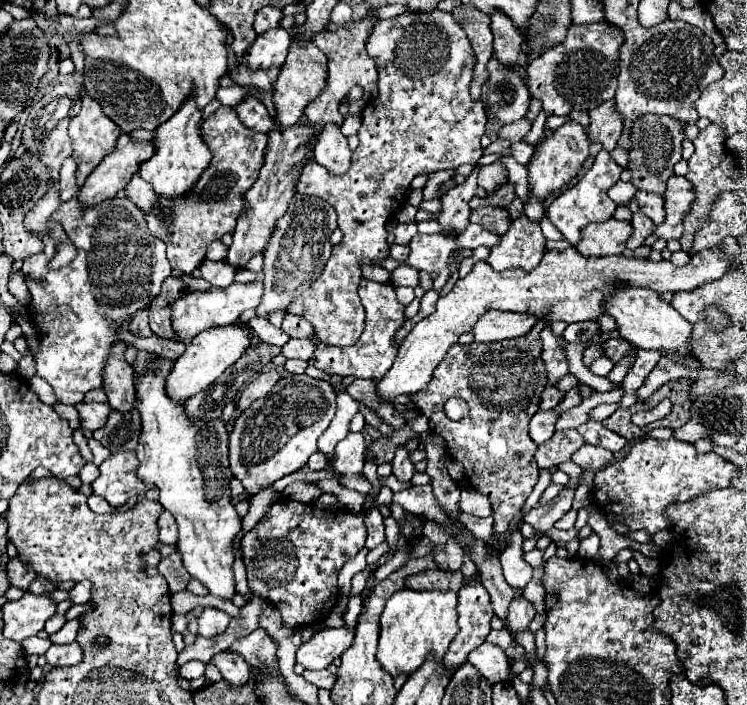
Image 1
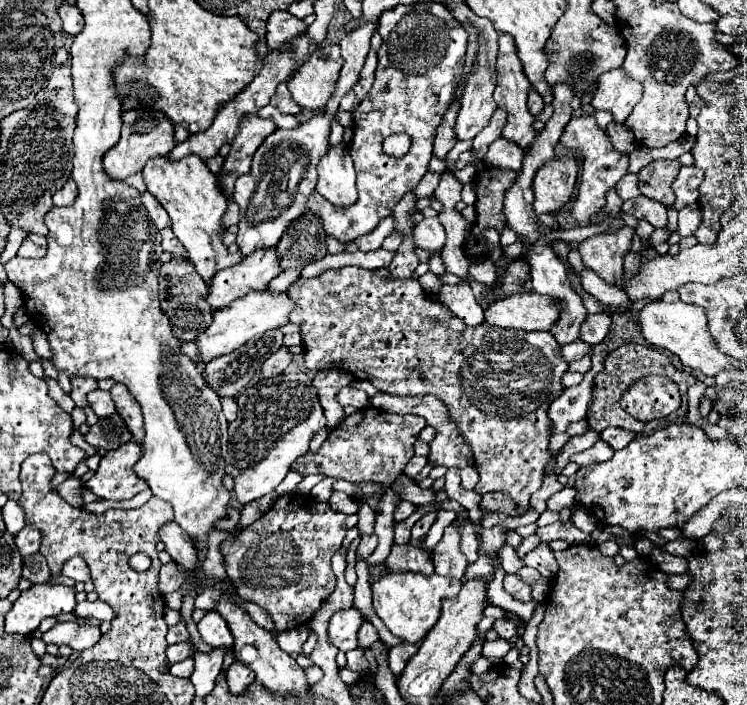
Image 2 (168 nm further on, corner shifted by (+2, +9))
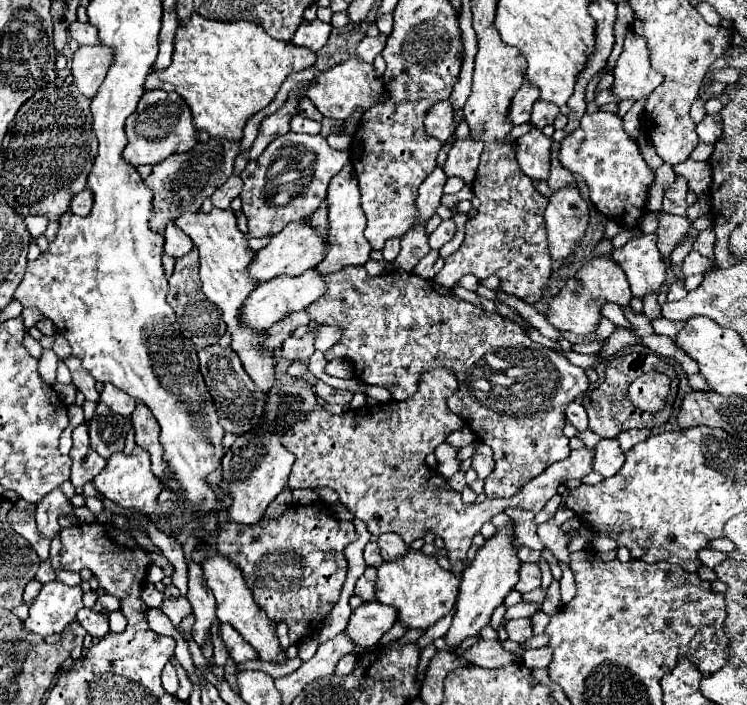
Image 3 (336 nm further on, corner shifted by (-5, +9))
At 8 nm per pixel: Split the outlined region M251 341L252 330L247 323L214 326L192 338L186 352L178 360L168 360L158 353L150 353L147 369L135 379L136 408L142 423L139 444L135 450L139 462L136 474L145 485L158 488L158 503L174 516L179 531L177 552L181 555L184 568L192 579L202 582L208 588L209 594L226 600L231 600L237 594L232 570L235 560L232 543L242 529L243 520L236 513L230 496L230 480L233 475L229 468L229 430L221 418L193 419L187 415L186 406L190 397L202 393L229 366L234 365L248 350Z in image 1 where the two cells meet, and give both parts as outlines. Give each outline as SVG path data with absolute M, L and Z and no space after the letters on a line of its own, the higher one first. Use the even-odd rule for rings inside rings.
M235 322L227 326L214 326L202 331L188 342L184 355L174 361L167 375L166 392L176 403L188 401L190 397L206 390L229 366L234 365L245 354L252 341L252 330L244 322Z
M150 353L147 369L136 376L136 408L142 423L139 444L135 450L139 462L136 474L145 485L158 488L158 503L174 516L179 531L177 552L192 579L202 582L212 596L231 600L237 594L232 570L235 560L232 543L242 529L243 519L236 513L230 496L233 475L229 468L229 430L221 418L193 419L187 415L187 401L179 404L168 396L166 380L173 365L173 360L164 359L158 353Z

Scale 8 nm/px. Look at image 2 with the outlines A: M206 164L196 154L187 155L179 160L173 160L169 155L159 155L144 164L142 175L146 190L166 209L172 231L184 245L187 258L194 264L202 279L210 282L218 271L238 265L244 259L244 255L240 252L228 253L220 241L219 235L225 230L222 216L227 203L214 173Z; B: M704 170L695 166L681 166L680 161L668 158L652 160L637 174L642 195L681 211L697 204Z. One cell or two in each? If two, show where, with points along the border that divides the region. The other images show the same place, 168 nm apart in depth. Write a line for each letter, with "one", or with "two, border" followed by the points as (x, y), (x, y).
A: one
B: two, border (681, 166), (671, 182), (671, 191), (674, 196), (671, 206)

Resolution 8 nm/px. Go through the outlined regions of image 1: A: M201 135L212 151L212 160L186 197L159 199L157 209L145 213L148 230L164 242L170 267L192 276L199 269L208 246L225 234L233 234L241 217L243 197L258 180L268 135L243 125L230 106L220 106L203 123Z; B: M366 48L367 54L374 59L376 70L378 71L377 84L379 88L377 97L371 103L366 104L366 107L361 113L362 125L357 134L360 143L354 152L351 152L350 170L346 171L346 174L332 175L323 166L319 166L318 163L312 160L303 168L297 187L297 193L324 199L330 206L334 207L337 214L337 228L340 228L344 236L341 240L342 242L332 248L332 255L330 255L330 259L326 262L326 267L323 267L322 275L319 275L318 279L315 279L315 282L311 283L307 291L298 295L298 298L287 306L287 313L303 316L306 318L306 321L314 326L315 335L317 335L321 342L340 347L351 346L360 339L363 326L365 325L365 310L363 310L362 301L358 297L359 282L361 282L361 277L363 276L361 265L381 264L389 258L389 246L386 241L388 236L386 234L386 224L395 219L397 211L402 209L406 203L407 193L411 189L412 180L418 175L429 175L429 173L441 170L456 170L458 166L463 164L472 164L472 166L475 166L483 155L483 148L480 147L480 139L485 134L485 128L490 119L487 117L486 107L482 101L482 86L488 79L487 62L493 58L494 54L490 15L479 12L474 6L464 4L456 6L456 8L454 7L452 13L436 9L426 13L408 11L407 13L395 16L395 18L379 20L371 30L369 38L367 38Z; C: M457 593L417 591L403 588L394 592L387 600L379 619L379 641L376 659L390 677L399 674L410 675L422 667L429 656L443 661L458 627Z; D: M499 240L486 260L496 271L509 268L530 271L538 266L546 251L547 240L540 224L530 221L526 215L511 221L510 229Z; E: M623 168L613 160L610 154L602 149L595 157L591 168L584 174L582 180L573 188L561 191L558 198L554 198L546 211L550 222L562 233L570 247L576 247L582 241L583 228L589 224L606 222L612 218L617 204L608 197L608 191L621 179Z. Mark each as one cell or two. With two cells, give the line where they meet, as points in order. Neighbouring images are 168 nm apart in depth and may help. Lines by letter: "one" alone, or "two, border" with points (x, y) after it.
A: one
B: two, border (452, 13), (453, 19), (467, 35), (474, 57), (469, 93), (475, 100), (481, 101)
C: one
D: one
E: one

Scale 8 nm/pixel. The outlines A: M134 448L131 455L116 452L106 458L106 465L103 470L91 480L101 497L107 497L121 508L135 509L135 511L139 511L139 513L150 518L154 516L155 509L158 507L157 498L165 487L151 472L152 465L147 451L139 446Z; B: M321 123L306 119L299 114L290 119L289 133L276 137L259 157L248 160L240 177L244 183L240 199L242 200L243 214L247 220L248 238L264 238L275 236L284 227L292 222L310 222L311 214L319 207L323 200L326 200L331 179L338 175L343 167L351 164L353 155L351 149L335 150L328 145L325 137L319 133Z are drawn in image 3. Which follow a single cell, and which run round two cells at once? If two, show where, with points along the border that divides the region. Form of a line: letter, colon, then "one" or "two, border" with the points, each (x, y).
A: one
B: two, border (290, 130), (300, 133), (318, 134)

